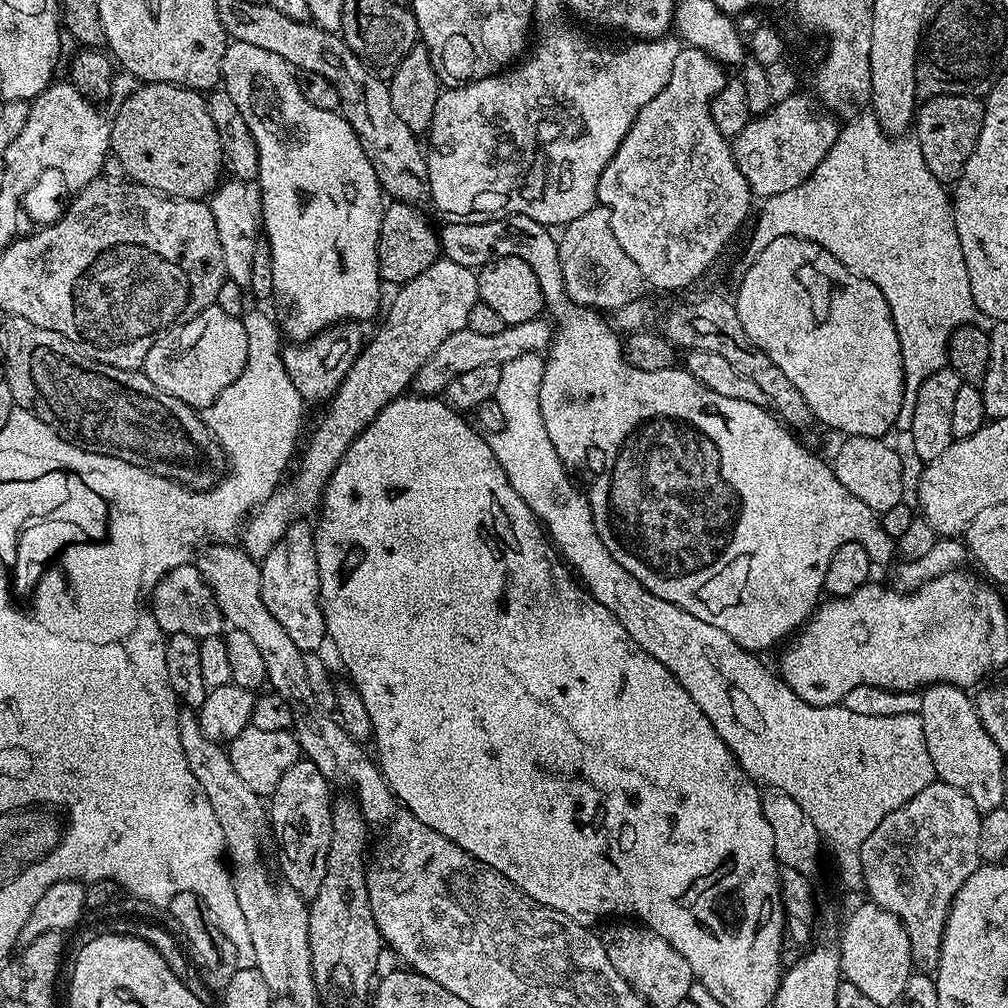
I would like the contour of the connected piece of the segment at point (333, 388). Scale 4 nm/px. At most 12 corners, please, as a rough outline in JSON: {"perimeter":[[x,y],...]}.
{"perimeter":[[356,322],[283,349],[304,402],[327,402],[364,350]]}

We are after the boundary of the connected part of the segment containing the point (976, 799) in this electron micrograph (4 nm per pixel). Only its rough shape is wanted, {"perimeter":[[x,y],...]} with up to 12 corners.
{"perimeter":[[929,684],[918,711],[943,783],[1005,807],[1006,756],[973,697]]}

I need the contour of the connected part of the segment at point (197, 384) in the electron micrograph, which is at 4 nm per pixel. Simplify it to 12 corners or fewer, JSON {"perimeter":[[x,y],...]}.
{"perimeter":[[213,306],[161,331],[142,371],[191,408],[242,374],[241,317]]}

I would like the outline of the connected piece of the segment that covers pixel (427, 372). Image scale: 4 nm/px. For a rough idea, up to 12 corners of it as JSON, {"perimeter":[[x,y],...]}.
{"perimeter":[[544,318],[502,334],[450,334],[418,370],[421,396],[447,393],[458,374],[503,366],[551,345]]}

